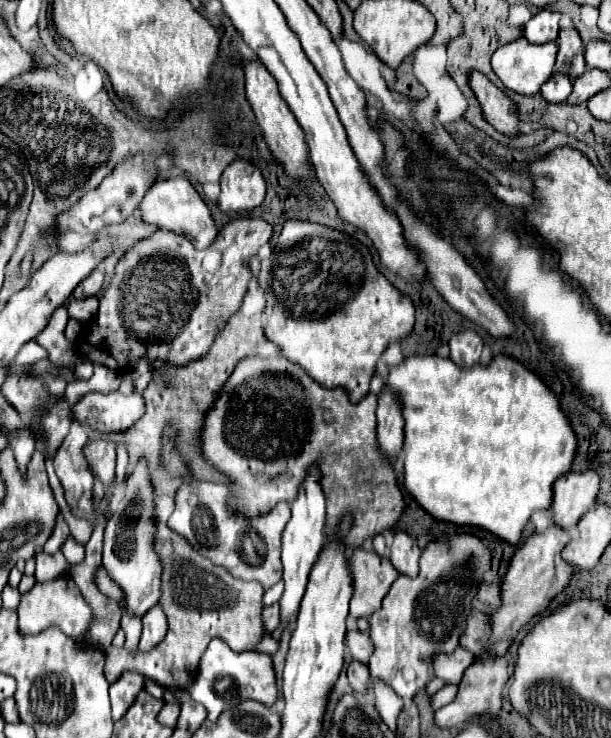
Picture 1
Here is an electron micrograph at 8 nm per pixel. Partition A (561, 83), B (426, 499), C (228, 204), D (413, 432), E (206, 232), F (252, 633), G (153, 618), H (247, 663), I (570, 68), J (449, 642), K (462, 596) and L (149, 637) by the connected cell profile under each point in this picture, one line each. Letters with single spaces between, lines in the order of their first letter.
A
B D
C
E
F
G L
H
I
J K

